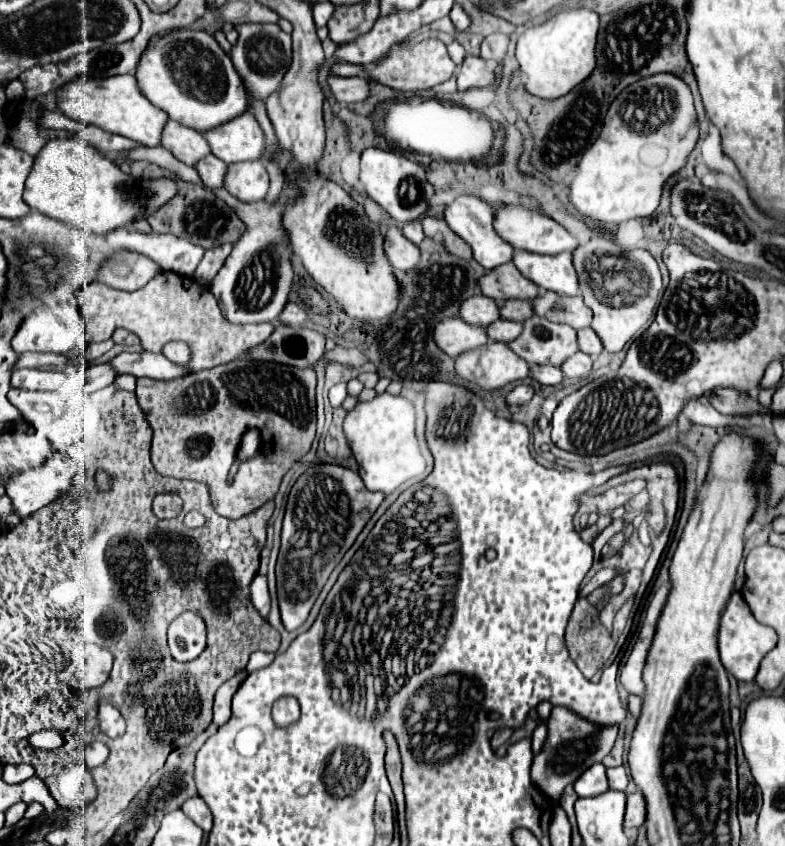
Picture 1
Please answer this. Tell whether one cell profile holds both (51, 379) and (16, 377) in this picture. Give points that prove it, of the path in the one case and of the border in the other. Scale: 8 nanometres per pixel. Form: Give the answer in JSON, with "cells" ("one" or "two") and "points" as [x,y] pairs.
{"cells":"one","points":[[18,374]]}

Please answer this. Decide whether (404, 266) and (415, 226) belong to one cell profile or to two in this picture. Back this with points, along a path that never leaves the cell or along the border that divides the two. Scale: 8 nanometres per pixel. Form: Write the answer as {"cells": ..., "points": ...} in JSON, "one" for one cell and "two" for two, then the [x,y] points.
{"cells":"two","points":[[401,225],[402,233],[405,235],[405,238],[408,238],[413,244],[419,245]]}

